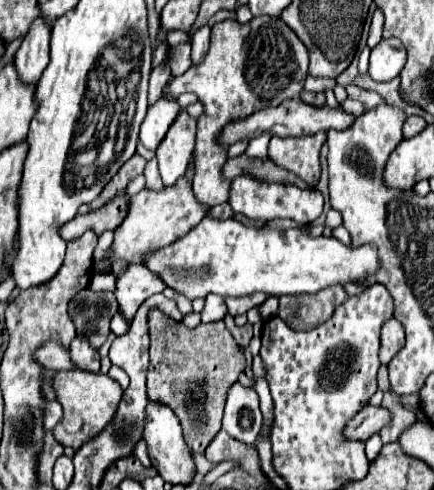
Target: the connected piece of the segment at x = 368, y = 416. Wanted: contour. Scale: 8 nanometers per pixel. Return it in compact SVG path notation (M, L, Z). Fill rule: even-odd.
M364 406L354 418L348 420L346 428L344 428L344 436L346 440L360 440L366 442L372 434L376 434L382 426L386 426L390 422L390 412L384 408L374 408L374 406Z

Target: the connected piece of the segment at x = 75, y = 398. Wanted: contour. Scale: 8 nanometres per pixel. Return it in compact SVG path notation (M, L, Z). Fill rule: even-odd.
M68 370L68 372L56 372L54 380L52 380L52 386L54 386L54 392L56 392L56 398L58 402L62 404L62 410L64 410L64 418L60 424L54 426L54 438L64 444L64 446L72 446L74 450L80 448L86 440L94 438L114 416L116 408L118 408L118 402L122 398L122 388L118 382L114 382L110 376L104 376L104 374L92 374L92 372L86 372L86 370ZM72 412L82 412L84 414L84 428L70 436L66 430L64 430L64 420L72 414Z

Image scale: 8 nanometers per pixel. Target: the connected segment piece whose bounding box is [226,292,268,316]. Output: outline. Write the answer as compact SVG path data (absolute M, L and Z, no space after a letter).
M256 292L252 296L242 296L242 298L228 298L226 300L226 306L228 306L228 312L232 316L238 316L238 314L246 314L250 308L256 308L260 306L268 296L262 294L262 292Z

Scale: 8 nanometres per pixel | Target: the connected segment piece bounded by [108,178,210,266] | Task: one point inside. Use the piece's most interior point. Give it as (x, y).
(155, 219)

